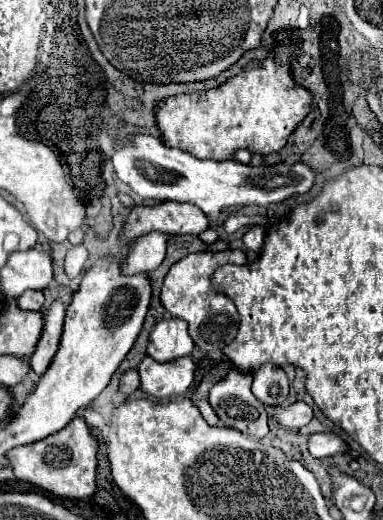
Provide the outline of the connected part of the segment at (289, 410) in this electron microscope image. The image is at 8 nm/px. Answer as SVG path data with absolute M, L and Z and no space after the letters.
M297 400L293 404L287 404L287 406L265 406L269 418L273 418L279 426L287 428L287 430L299 430L301 426L309 424L313 412L311 408L303 402L303 400Z

